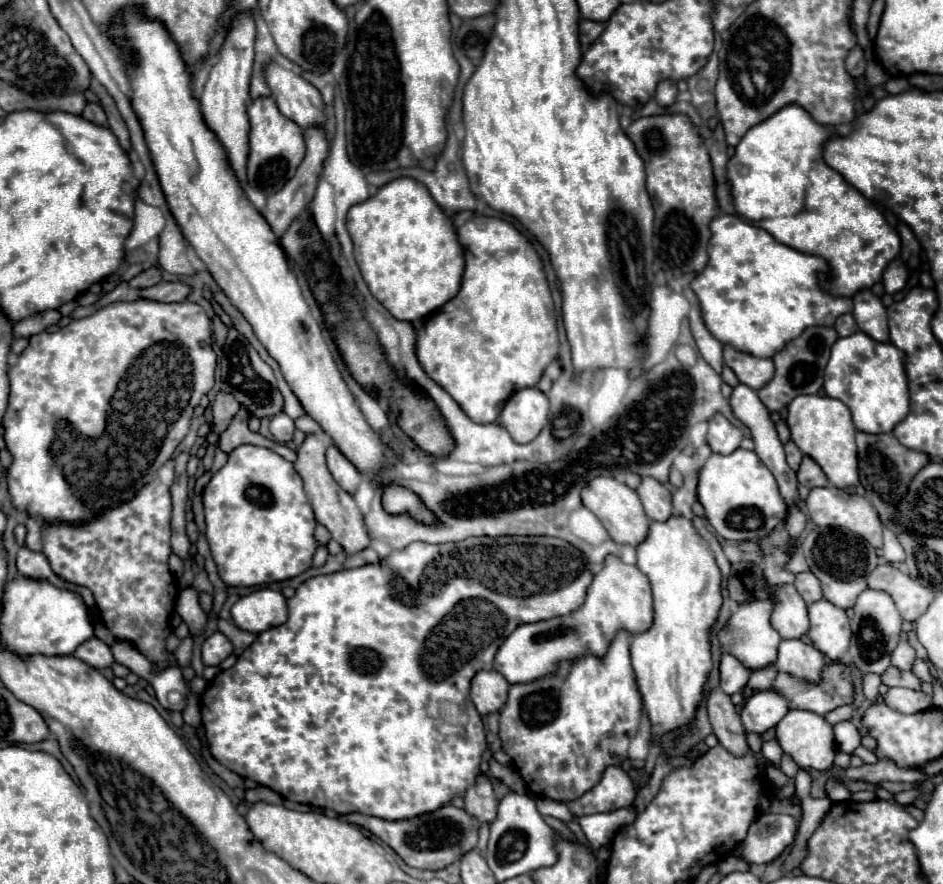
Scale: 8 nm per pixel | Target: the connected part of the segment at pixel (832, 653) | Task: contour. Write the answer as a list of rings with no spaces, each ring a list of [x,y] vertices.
[[[823,598],[809,606],[809,620],[811,628],[807,636],[813,640],[815,648],[829,660],[841,660],[847,654],[851,640],[851,626],[845,610]]]

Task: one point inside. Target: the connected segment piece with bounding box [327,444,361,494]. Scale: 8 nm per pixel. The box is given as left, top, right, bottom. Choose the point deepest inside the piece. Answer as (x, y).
(347, 476)

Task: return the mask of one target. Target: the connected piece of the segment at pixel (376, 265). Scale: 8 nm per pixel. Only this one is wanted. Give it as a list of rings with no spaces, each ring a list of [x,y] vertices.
[[[395,178],[381,186],[375,196],[355,204],[347,214],[347,230],[355,244],[355,260],[361,268],[363,280],[367,282],[371,294],[397,318],[397,320],[423,320],[429,312],[435,312],[457,294],[461,284],[461,272],[465,270],[465,256],[457,232],[443,208],[429,196],[423,184],[413,178]]]

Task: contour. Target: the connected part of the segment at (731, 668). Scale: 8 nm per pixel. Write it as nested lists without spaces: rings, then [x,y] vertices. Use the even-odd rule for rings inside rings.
[[[723,654],[721,658],[721,690],[727,694],[735,694],[741,692],[749,680],[749,670],[741,666],[741,662],[737,658],[733,658],[731,654]]]

